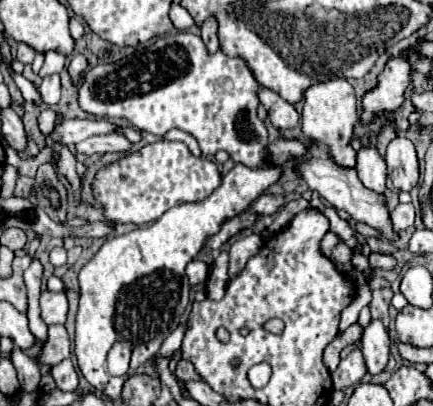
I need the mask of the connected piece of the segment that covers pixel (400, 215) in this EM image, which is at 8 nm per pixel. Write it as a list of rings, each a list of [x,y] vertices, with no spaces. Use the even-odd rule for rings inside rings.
[[[399,204],[395,210],[389,212],[391,226],[395,232],[401,232],[405,228],[411,228],[415,222],[415,208],[413,204]]]

